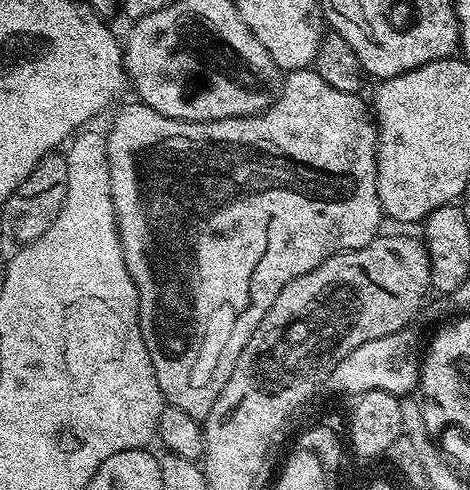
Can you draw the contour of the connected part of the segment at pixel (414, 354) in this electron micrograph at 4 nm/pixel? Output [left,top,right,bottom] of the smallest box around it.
[327,328,423,398]

